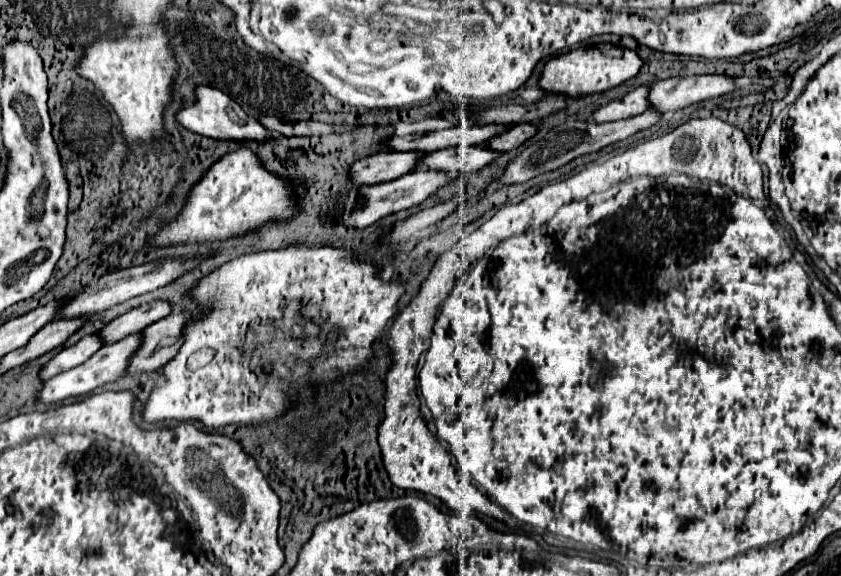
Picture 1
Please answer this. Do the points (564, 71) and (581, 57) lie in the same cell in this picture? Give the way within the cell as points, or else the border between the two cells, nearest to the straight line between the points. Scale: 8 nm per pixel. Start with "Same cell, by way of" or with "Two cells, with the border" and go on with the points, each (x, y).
Same cell, by way of (577, 70)

